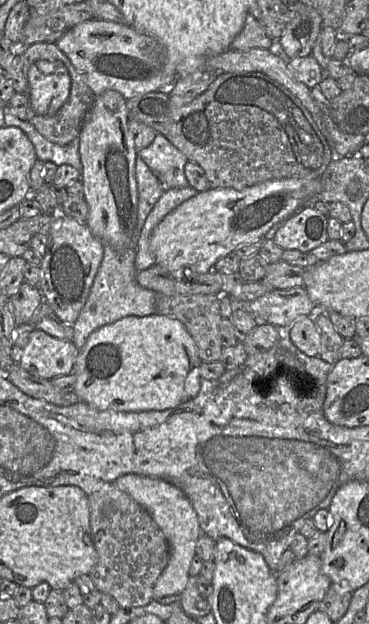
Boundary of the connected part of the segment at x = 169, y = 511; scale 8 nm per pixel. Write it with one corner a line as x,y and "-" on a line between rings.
125,474
117,478
113,483
152,516
169,543
169,562
154,586
153,600
170,595
180,595
190,577
189,568
196,554
197,541
202,535
198,516
191,502
181,489
159,478

